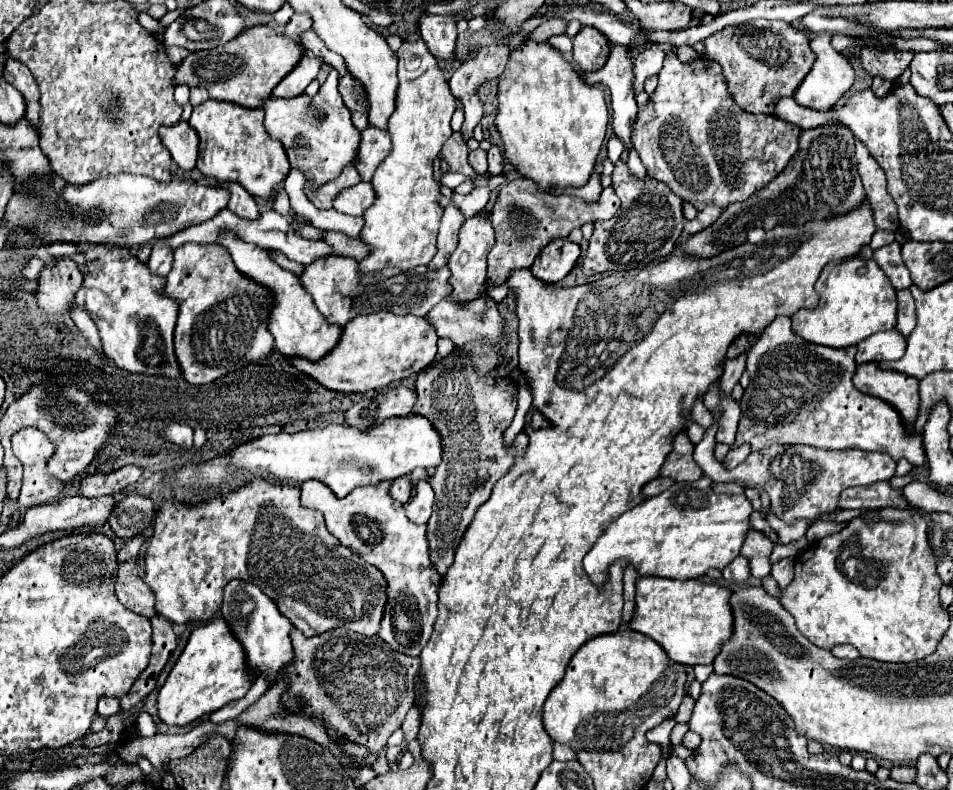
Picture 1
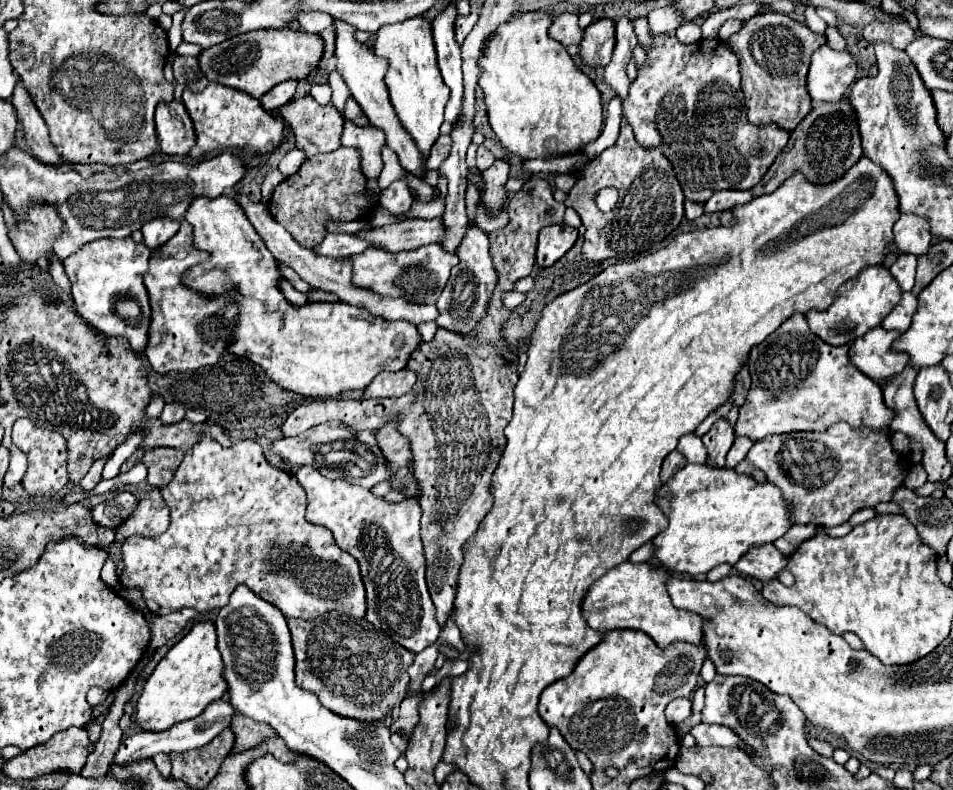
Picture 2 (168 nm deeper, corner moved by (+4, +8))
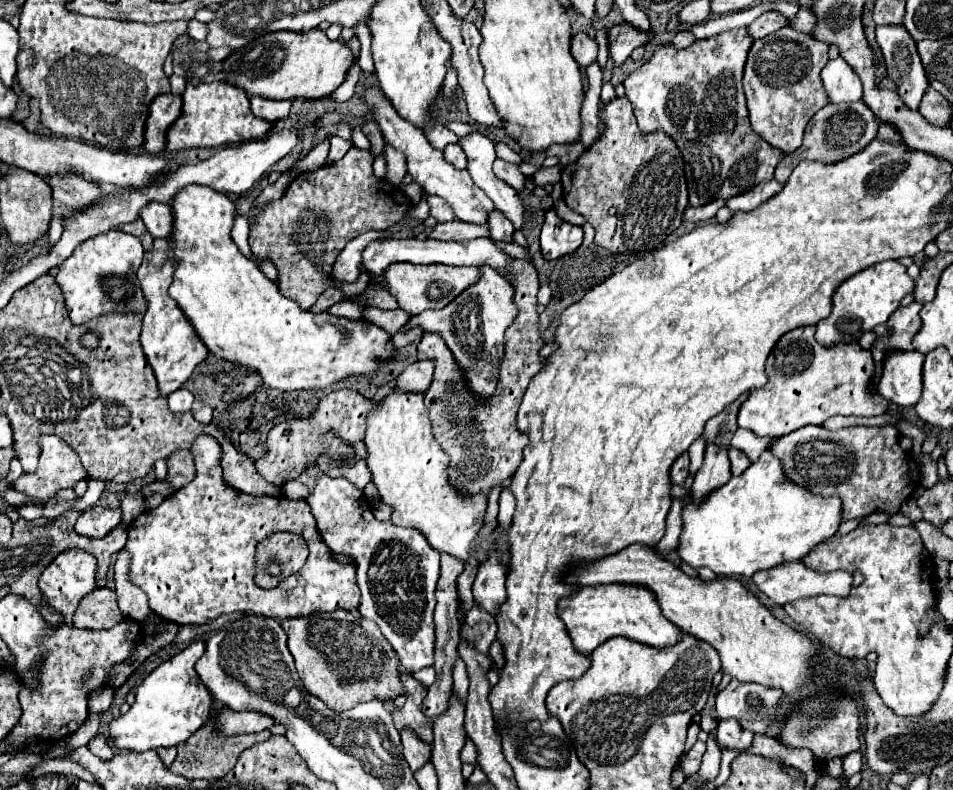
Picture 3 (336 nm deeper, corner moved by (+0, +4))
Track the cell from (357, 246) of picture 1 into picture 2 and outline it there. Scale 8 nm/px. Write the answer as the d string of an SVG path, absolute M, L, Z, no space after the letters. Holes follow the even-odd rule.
M412 218L382 228L360 230L356 236L370 242L374 248L386 252L400 252L400 250L416 250L420 246L440 242L442 234L444 234L444 226L440 218L434 220Z

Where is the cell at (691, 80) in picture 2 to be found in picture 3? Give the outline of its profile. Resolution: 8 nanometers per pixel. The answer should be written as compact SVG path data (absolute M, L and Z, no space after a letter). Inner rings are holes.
M734 28L722 34L716 34L706 40L696 40L686 50L676 50L670 44L654 52L654 56L632 72L626 80L626 96L632 102L634 116L642 132L664 130L678 144L684 156L684 174L690 192L690 206L704 206L716 198L732 198L752 190L762 180L774 178L776 164L784 158L784 152L770 146L762 140L750 126L748 108L742 92L742 74L748 50L754 38L748 34L748 28Z

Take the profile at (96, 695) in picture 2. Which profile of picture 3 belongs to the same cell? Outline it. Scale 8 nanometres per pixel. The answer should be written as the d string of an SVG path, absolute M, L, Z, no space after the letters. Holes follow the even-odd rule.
M108 686L92 690L90 696L88 696L88 710L90 710L90 714L106 712L110 708L110 704L112 704L112 694L114 694L114 690L108 688Z

